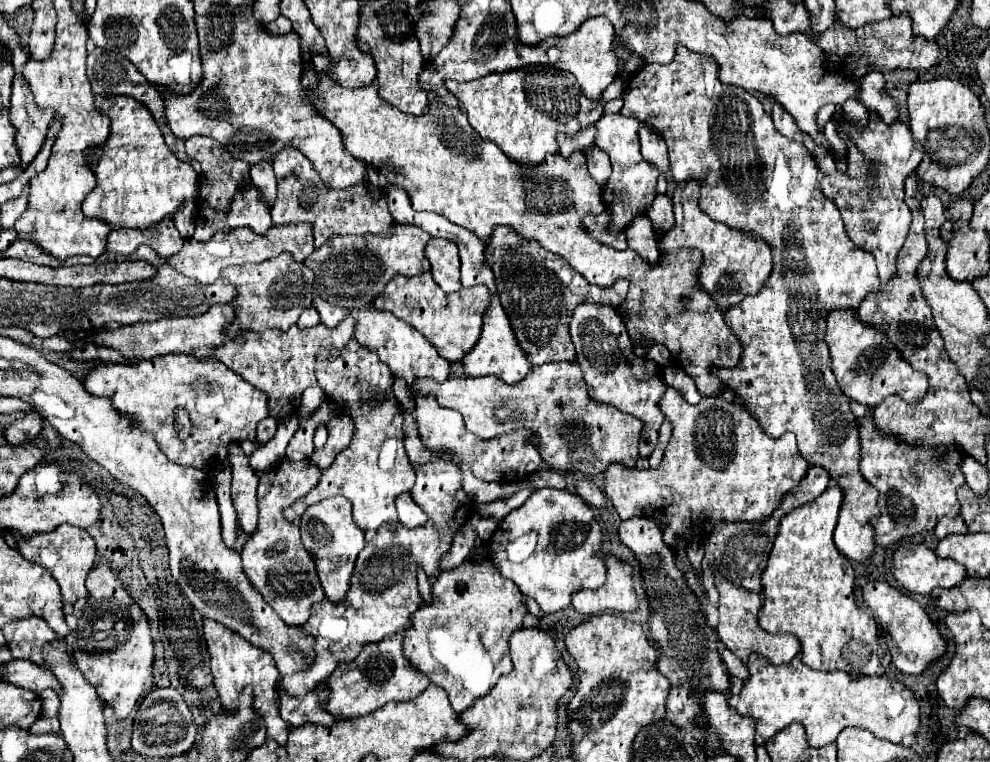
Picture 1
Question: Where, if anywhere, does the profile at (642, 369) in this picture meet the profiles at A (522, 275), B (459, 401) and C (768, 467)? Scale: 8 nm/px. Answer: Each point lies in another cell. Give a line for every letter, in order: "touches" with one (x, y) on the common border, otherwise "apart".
A: touches (572, 318)
B: touches (613, 406)
C: touches (659, 401)

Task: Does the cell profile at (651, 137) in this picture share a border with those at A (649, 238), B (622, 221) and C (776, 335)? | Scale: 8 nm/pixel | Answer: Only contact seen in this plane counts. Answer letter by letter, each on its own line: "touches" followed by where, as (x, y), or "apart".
A: apart
B: touches (641, 153)
C: touches (664, 141)

